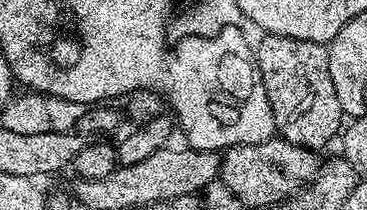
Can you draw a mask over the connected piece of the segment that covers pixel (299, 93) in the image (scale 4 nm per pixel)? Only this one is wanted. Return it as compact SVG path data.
M265 34L260 38L262 40L255 44L255 55L267 98L271 102L276 135L295 146L314 150L321 150L333 139L334 143L343 128L343 113L339 97L335 95L335 85L331 82L328 47L286 36Z

